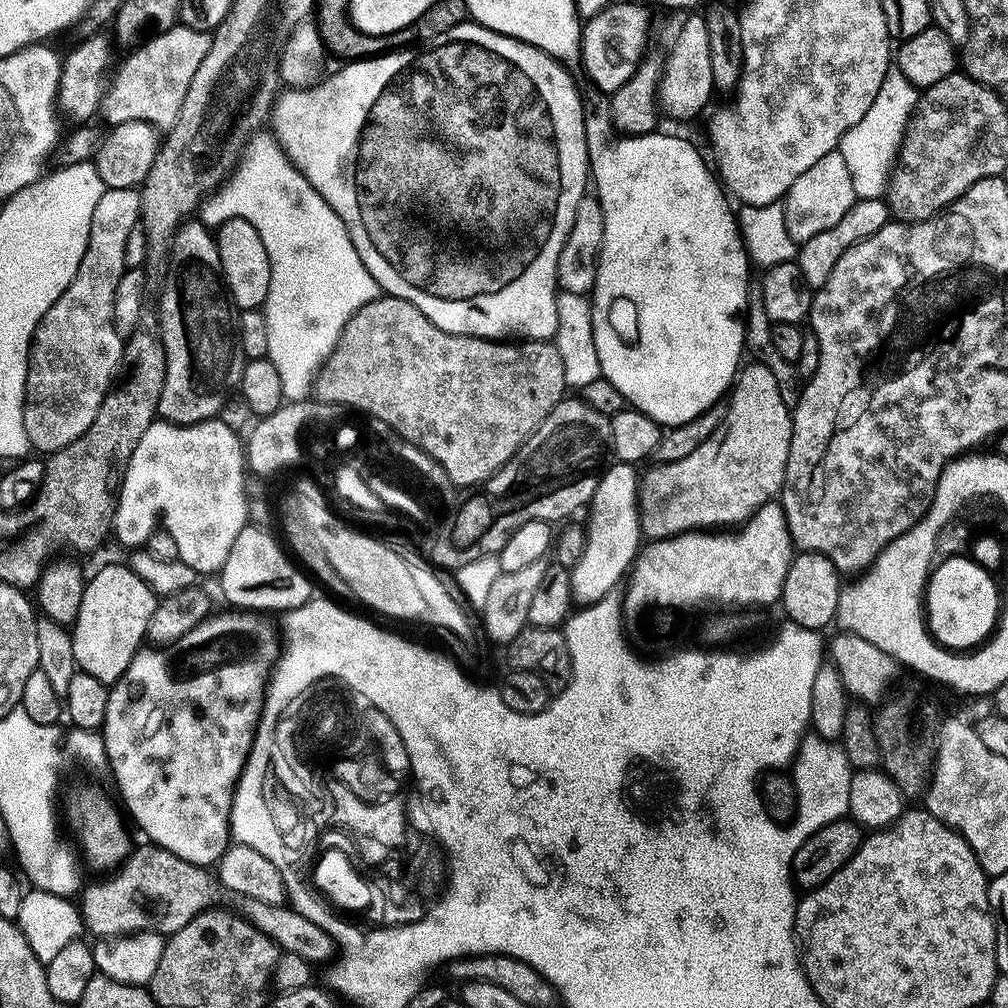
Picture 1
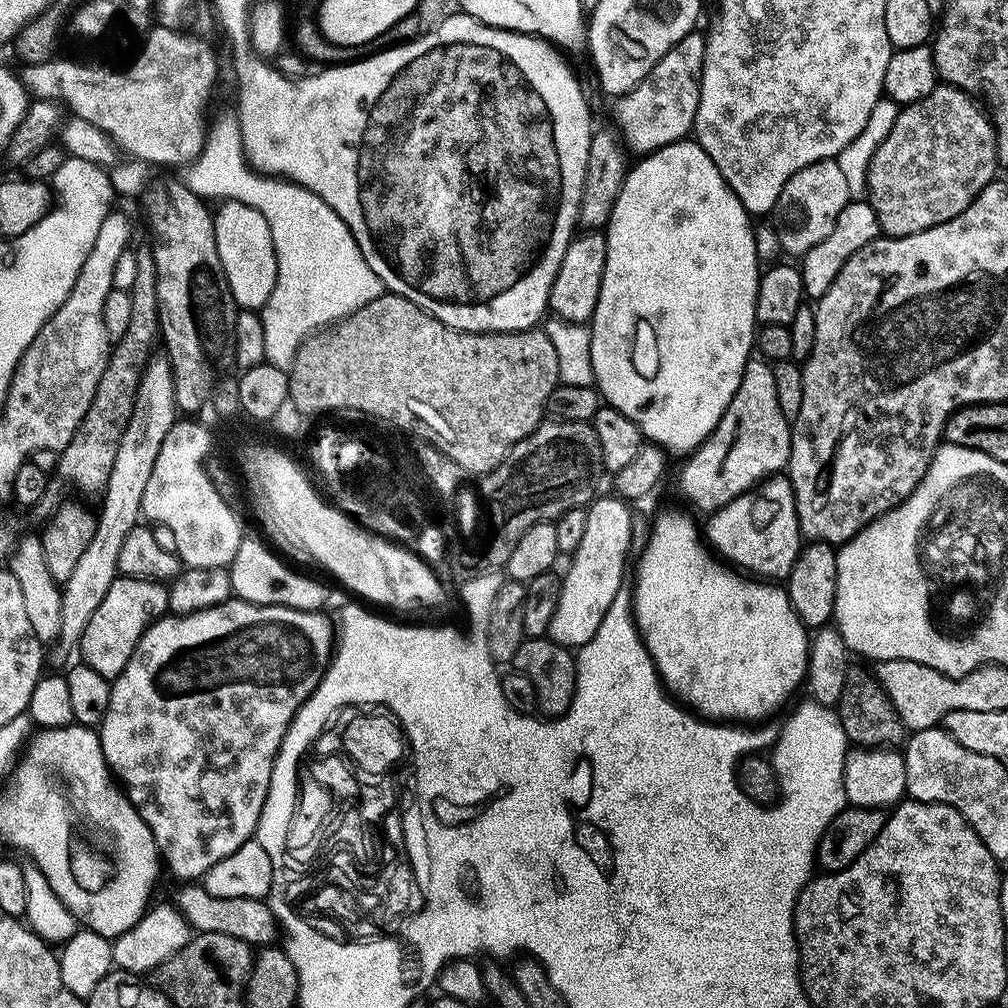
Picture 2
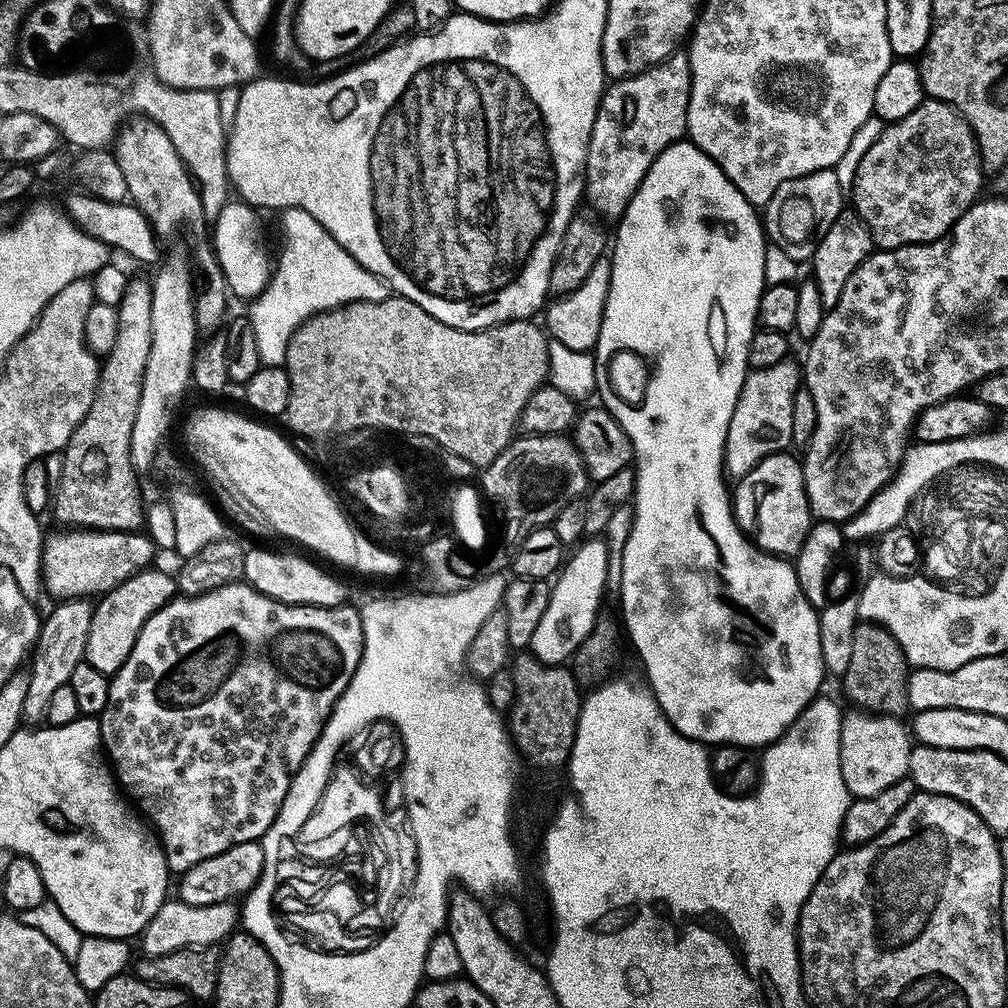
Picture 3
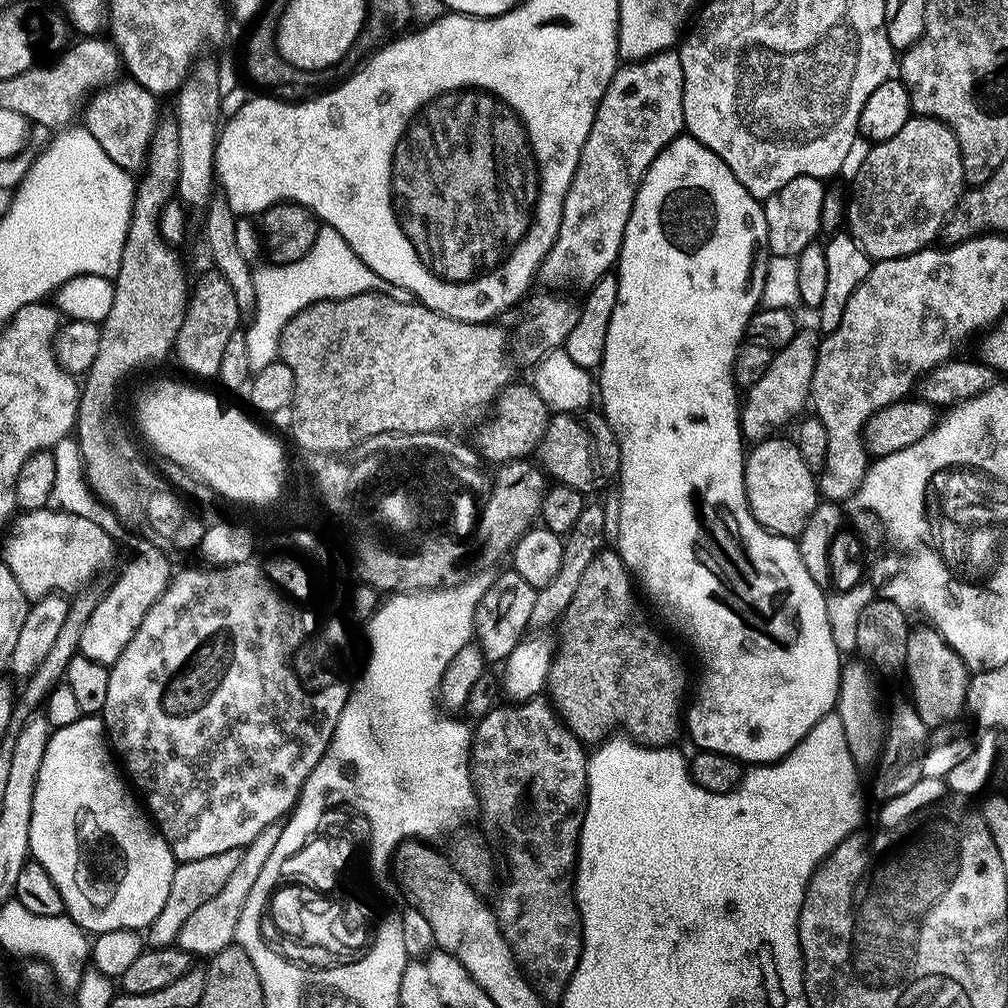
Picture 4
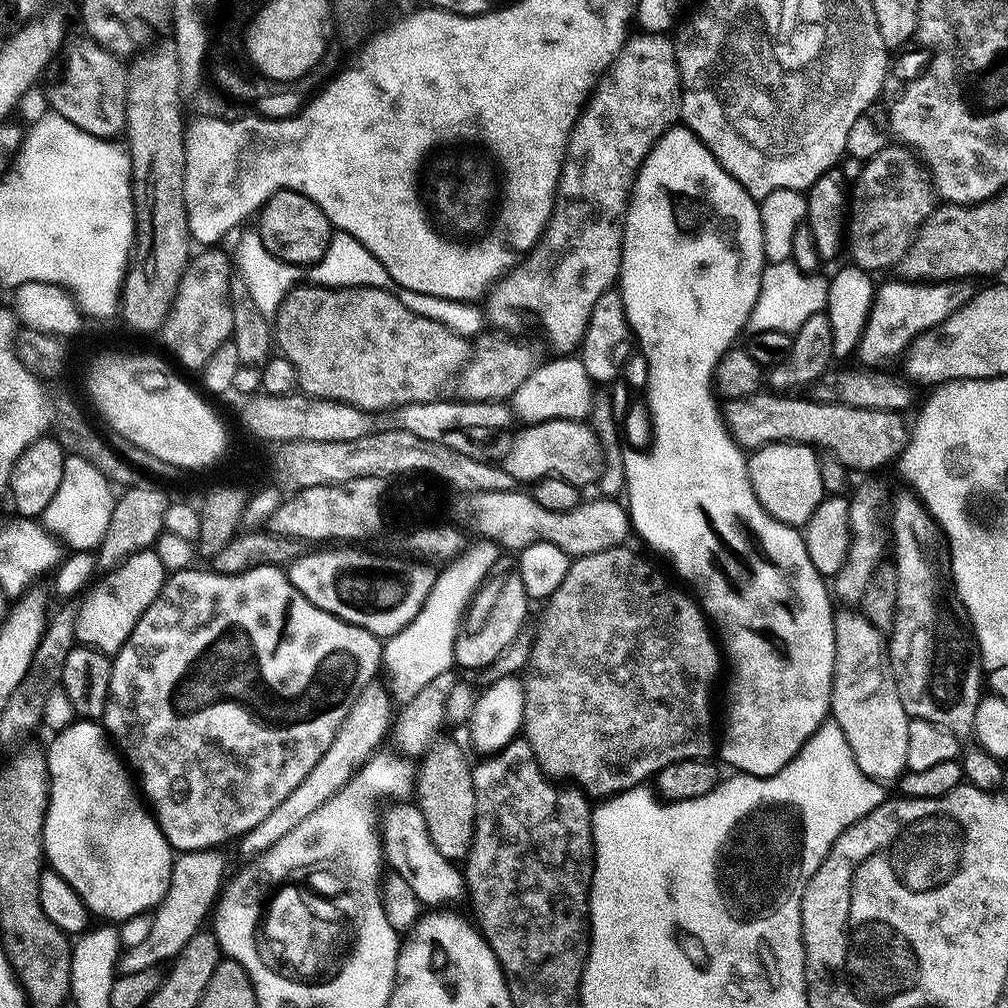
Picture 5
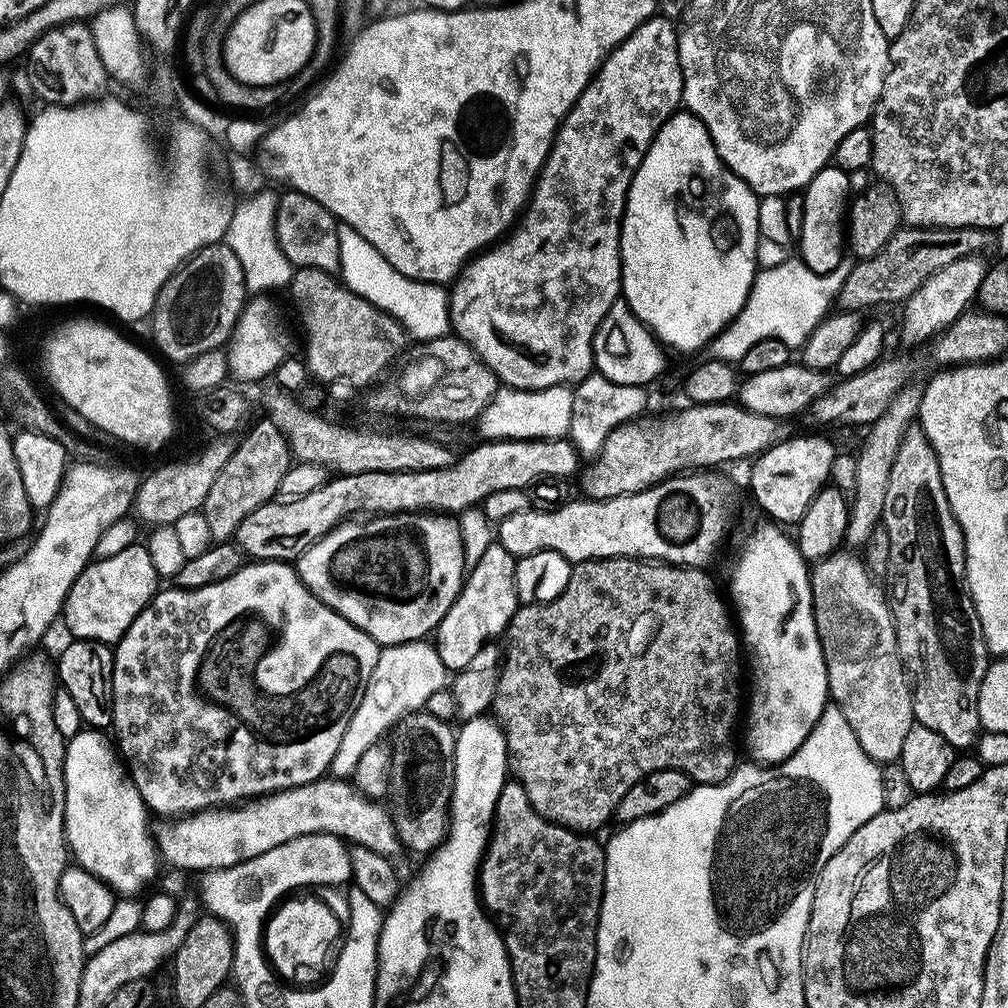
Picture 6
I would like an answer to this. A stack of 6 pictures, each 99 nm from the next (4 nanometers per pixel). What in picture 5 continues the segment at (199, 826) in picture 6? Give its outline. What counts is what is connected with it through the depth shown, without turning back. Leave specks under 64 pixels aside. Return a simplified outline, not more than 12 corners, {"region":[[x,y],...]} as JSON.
{"region":[[419,807],[382,816],[391,871],[428,910],[456,906],[466,876],[434,846]]}

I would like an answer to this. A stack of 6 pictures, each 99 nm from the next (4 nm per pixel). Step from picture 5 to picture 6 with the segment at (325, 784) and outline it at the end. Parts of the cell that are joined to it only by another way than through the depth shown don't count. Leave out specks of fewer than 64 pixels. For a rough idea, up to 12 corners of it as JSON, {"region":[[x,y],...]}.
{"region":[[427,641],[384,648],[330,769],[351,779],[367,750],[445,691]]}

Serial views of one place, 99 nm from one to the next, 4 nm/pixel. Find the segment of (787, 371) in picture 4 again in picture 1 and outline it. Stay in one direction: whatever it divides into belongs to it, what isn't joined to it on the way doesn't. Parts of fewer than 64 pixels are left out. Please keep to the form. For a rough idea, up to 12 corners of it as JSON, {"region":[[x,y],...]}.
{"region":[[745,363],[725,421],[639,485],[643,535],[732,530],[784,491],[792,413]]}

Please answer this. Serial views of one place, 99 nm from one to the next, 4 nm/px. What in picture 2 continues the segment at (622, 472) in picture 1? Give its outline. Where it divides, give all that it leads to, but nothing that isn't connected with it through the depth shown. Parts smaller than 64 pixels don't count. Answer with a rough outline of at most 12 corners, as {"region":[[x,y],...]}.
{"region":[[599,497],[549,639],[588,645],[625,583],[631,507]]}

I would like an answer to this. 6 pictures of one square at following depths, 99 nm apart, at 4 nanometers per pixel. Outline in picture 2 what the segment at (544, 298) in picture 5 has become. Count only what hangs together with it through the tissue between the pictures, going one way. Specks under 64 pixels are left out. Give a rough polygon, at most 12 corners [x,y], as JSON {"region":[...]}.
{"region":[[691,32],[615,101],[622,143],[650,156],[693,135],[707,39]]}

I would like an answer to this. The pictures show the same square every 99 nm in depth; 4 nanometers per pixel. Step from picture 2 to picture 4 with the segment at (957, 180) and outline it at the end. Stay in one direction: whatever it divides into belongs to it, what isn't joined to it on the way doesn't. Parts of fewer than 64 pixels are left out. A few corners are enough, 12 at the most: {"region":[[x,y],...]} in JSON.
{"region":[[941,120],[871,145],[846,228],[871,260],[939,241],[964,199]]}

